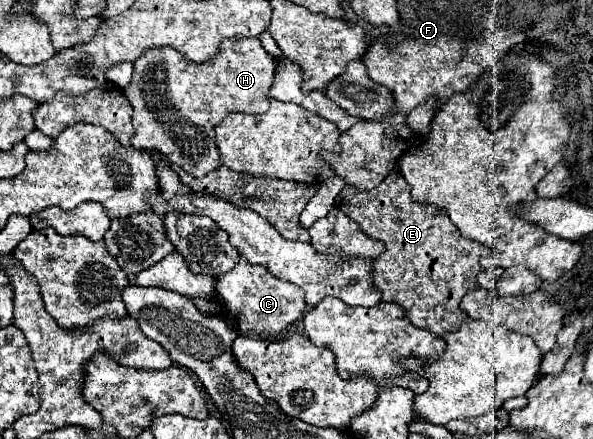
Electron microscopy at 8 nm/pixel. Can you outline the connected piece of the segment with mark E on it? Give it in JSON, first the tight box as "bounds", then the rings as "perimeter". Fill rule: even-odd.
{"bounds":[335,171,489,337],"perimeter":[[[397,171],[389,173],[371,191],[357,191],[345,185],[341,193],[335,197],[335,207],[343,211],[347,217],[351,217],[365,235],[385,245],[385,253],[373,259],[371,267],[373,287],[383,293],[383,301],[399,305],[403,309],[403,315],[415,327],[429,329],[435,337],[443,337],[461,327],[465,313],[459,309],[459,301],[475,289],[475,275],[481,271],[481,257],[489,253],[485,245],[461,237],[459,229],[447,217],[445,209],[439,209],[435,205],[415,205],[415,201],[411,201],[411,187],[407,185],[407,181],[403,181],[403,177]]]}

